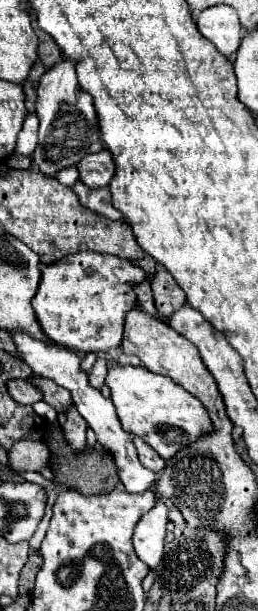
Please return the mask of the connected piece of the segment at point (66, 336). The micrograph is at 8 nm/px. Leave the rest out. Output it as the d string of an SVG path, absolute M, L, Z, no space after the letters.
M91 251L67 255L43 269L39 291L33 297L37 321L51 341L75 353L107 353L119 347L125 313L135 305L135 301L129 301L129 287L143 281L145 275L141 267L115 255Z

